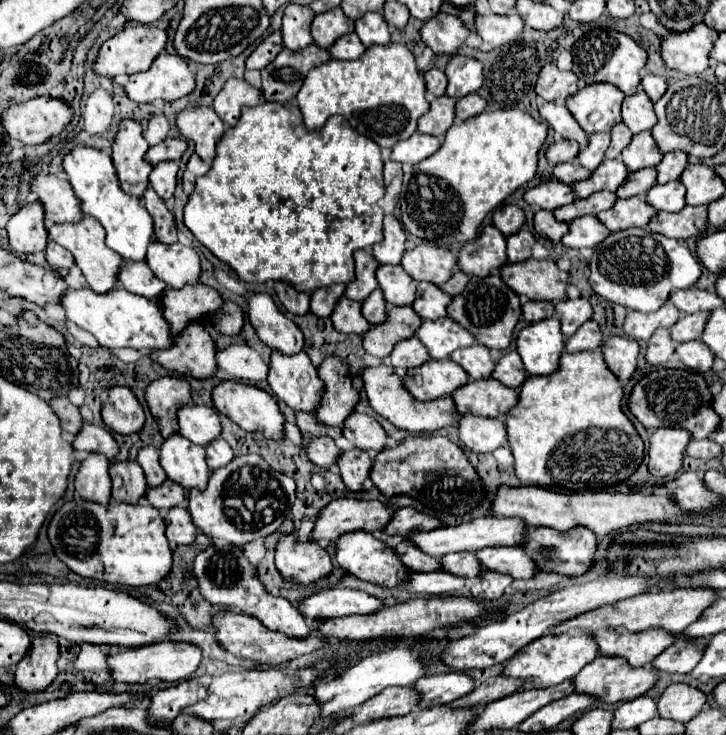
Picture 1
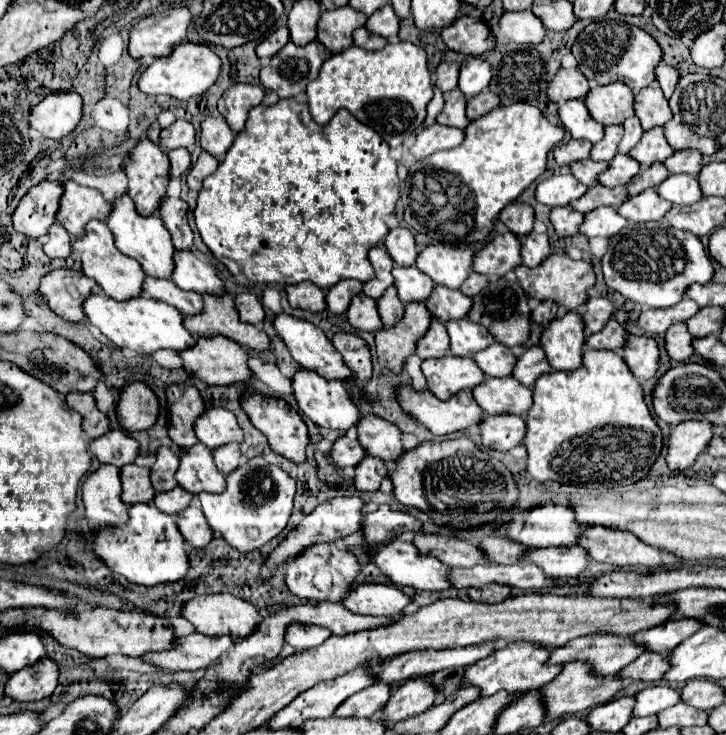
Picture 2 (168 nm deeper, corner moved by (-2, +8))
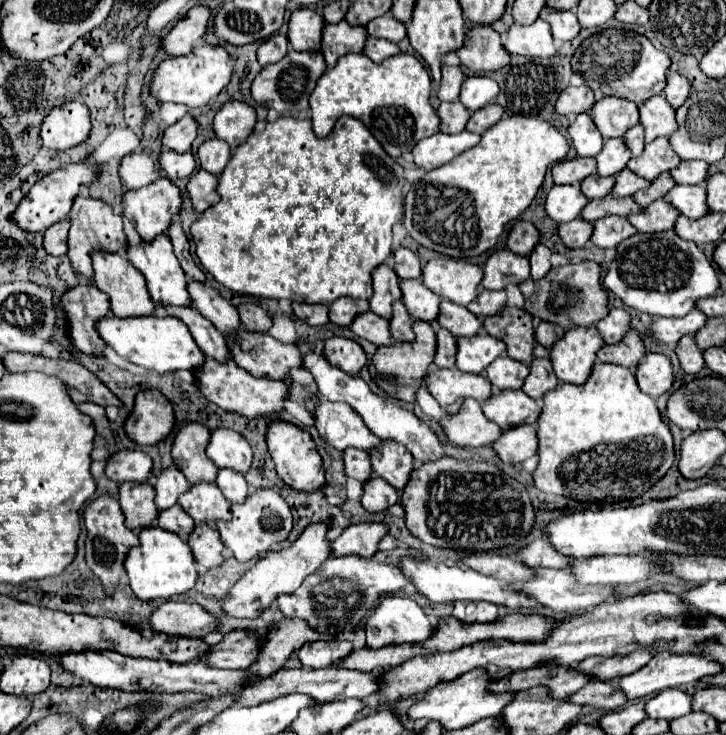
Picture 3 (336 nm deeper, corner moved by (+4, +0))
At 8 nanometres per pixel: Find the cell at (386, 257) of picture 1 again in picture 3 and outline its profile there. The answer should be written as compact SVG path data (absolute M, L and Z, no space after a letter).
M400 246L400 248L396 248L392 252L392 256L394 256L394 262L396 262L394 264L394 272L400 278L420 278L420 274L422 274L422 270L418 270L420 260L412 250Z

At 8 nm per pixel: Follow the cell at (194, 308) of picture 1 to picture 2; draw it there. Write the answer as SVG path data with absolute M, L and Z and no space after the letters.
M230 294L222 296L222 300L214 300L214 296L204 296L204 304L206 308L202 314L184 318L184 324L194 338L224 336L252 352L270 350L270 338L264 330L240 322Z

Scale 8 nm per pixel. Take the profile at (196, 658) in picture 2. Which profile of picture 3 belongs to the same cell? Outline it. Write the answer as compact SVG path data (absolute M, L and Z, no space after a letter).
M232 630L222 634L222 640L216 646L210 646L204 662L214 668L244 670L256 660L258 646L260 646L260 638L246 636L240 630Z

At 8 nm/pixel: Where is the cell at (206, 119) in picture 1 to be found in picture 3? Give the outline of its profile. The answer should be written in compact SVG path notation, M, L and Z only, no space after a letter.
M210 138L204 144L200 144L198 158L200 158L200 166L204 170L218 176L224 170L224 166L228 164L228 160L230 160L230 148L228 148L228 144L224 140Z

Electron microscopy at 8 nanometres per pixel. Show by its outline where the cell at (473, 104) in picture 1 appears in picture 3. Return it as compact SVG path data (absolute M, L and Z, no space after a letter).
M486 104L484 108L472 112L468 124L466 124L466 130L468 132L476 132L476 134L482 134L486 128L490 128L492 124L496 124L504 114L504 108L498 106L498 104Z

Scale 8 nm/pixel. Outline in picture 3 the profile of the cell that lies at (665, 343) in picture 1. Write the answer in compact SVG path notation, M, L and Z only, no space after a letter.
M684 336L684 340L680 340L680 344L676 344L676 354L678 354L680 366L684 372L698 374L704 368L702 350L696 346L692 336Z

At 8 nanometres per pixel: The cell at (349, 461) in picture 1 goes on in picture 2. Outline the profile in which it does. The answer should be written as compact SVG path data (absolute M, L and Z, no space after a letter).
M366 456L366 460L362 460L356 468L354 486L362 492L376 492L384 478L388 478L386 464L374 456Z

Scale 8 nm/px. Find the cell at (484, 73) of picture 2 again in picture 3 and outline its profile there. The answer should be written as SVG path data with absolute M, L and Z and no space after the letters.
M472 74L464 80L462 84L462 90L460 90L460 102L470 110L478 110L486 104L490 104L496 94L498 94L498 84L492 80L492 78L486 78L486 76L480 76L480 74Z

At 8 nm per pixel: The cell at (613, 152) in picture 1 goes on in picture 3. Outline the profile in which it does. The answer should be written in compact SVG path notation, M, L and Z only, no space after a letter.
M640 124L632 126L626 134L624 134L624 142L628 146L628 150L632 152L632 156L640 156L644 150L644 130Z

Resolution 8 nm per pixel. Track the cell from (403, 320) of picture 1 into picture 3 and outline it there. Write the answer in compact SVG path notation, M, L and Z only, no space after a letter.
M424 320L414 322L416 340L412 344L408 342L394 342L390 346L380 346L372 358L372 380L392 398L414 402L414 392L422 386L422 378L426 376L426 368L432 364L432 356L436 350L436 336L430 324L424 324Z

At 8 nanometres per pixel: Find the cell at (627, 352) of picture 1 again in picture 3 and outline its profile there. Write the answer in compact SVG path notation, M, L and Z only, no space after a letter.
M648 352L636 366L636 382L640 390L652 398L668 392L672 386L672 366L664 354Z

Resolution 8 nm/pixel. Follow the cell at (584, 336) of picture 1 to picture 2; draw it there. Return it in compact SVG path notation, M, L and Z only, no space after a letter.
M614 318L610 320L610 324L606 324L606 328L598 334L592 334L586 342L588 350L612 350L612 352L620 352L628 340L628 332L626 328L616 322Z

